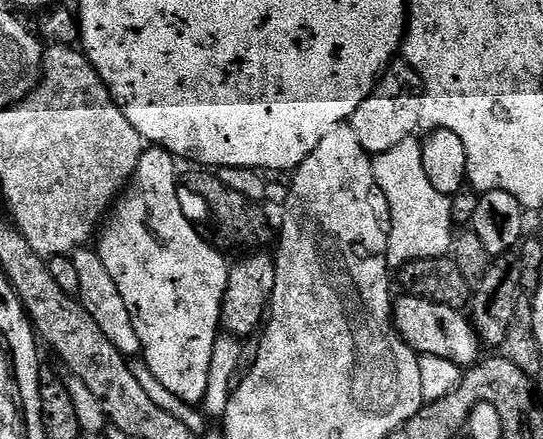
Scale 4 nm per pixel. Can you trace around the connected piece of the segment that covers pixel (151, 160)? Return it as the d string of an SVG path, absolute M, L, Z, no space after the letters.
M161 147L143 148L142 158L136 167L130 184L126 186L124 192L117 198L116 204L113 206L112 212L109 214L108 220L105 222L104 228L101 230L100 236L97 238L96 250L103 260L104 267L108 269L108 275L115 280L115 285L119 289L120 295L123 296L124 303L130 312L132 323L135 325L136 334L140 337L142 344L141 360L146 360L146 365L150 368L150 373L171 393L174 397L179 397L182 401L187 401L190 405L201 406L205 399L206 392L209 387L209 371L212 367L212 355L214 345L220 338L220 326L222 323L222 301L225 299L226 289L229 287L229 277L231 266L226 265L226 261L194 230L192 222L186 218L186 213L182 210L182 201L178 198L178 177L174 174L174 164L176 158L173 153Z

